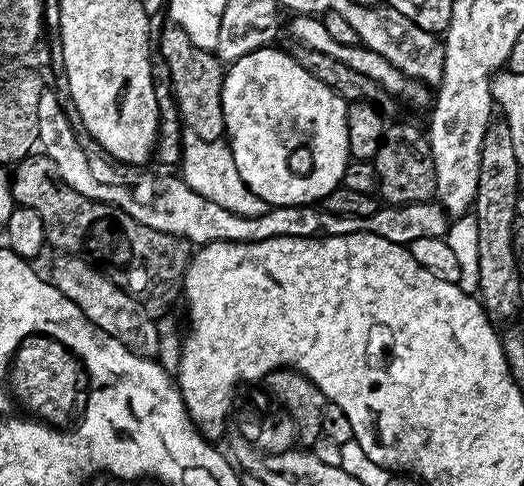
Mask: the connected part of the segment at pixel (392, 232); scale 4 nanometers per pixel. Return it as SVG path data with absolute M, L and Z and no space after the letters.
M44 89L42 100L38 100L38 146L43 154L54 160L65 184L82 196L93 198L96 202L106 202L117 211L129 214L134 220L138 220L138 224L146 224L146 228L184 238L197 247L211 242L265 242L282 236L315 238L325 234L361 232L386 236L386 240L391 242L407 244L422 236L442 238L448 233L450 216L435 200L411 202L405 206L384 204L377 208L374 216L365 218L334 216L329 210L316 204L273 206L262 212L262 216L242 216L238 212L230 212L230 208L222 208L222 204L214 204L214 200L198 196L198 192L194 192L194 188L190 188L190 184L186 184L183 177L175 173L151 174L148 168L123 164L103 166L98 159L91 158L84 151L84 146L76 135L77 127L71 117L68 119L63 114L64 106L60 102L63 102L61 95L55 89Z

